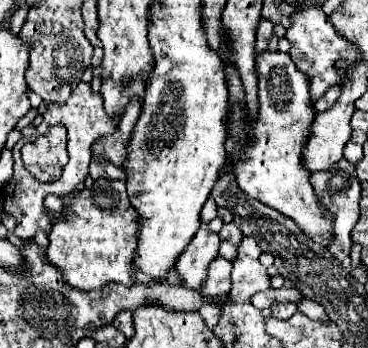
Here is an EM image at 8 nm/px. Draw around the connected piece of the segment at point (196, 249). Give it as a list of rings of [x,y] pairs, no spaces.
[[[201,225],[195,239],[191,239],[191,245],[187,245],[183,255],[175,263],[181,287],[201,291],[207,279],[209,263],[219,255],[219,243],[219,235],[211,233],[207,225]]]

